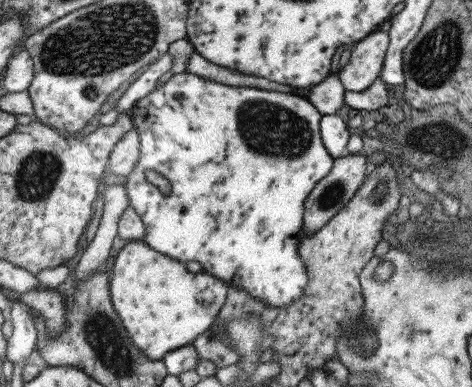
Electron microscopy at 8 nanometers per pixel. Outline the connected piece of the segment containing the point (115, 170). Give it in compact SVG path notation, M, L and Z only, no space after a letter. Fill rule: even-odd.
M136 129L125 132L111 149L106 167L112 176L127 177L138 159L139 136Z

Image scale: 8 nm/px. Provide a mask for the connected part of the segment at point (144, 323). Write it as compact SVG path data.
M129 241L114 258L109 280L111 304L117 316L121 318L123 328L127 330L127 336L131 338L133 346L136 346L137 350L145 354L149 360L159 360L175 348L191 345L195 338L210 328L224 304L228 286L223 279L203 270L198 273L187 271L184 263L151 250L142 241Z

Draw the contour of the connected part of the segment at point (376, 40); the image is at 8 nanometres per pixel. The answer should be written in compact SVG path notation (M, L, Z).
M371 31L350 50L349 61L336 74L349 92L363 92L381 72L388 47L386 31Z

